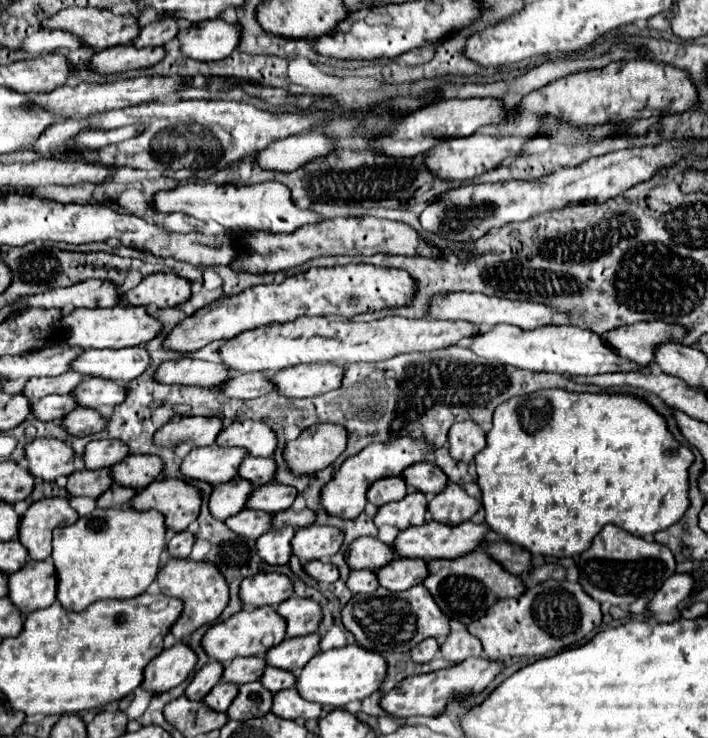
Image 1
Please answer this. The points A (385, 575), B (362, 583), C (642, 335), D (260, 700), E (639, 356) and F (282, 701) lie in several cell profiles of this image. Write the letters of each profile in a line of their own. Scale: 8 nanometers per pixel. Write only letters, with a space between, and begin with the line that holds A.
A
B
C E
D
F

